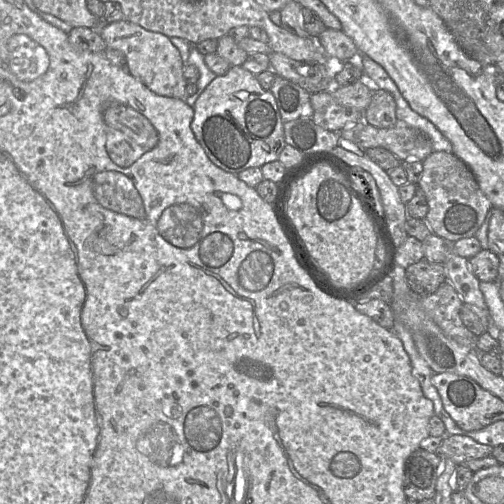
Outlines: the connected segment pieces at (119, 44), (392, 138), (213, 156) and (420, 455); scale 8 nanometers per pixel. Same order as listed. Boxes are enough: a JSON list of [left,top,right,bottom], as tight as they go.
[[98,19,186,99],[340,117,433,162],[191,66,286,175],[403,449,442,500]]

